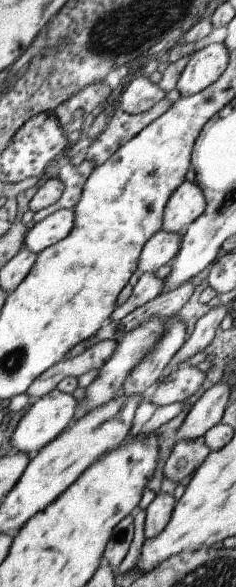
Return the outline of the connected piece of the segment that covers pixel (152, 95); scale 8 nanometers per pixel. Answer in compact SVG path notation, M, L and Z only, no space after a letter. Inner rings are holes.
M140 75L129 77L114 95L120 96L118 108L121 112L136 115L149 110L164 98L165 94L156 83Z

